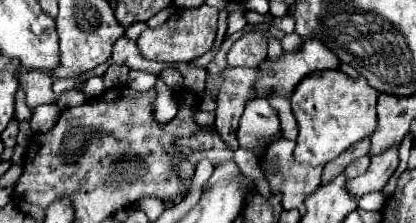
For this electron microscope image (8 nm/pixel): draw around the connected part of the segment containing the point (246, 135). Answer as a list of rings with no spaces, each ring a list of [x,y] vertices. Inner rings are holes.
[[[261,96],[249,100],[237,130],[239,144],[243,148],[255,150],[259,138],[267,138],[267,134],[275,134],[275,130],[279,130],[279,118],[269,102]]]

